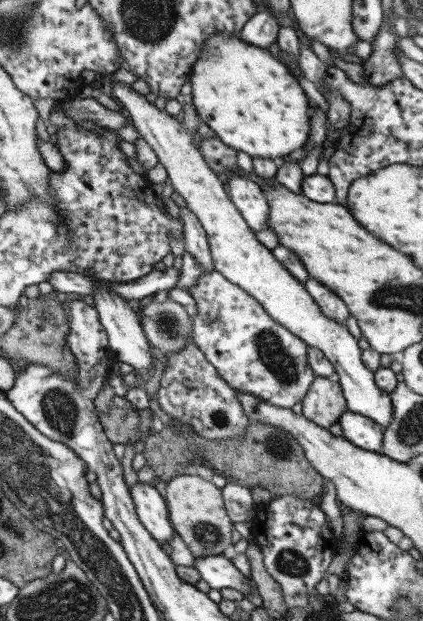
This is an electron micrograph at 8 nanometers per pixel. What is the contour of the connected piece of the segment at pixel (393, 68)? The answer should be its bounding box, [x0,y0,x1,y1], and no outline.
[362,19,402,87]

